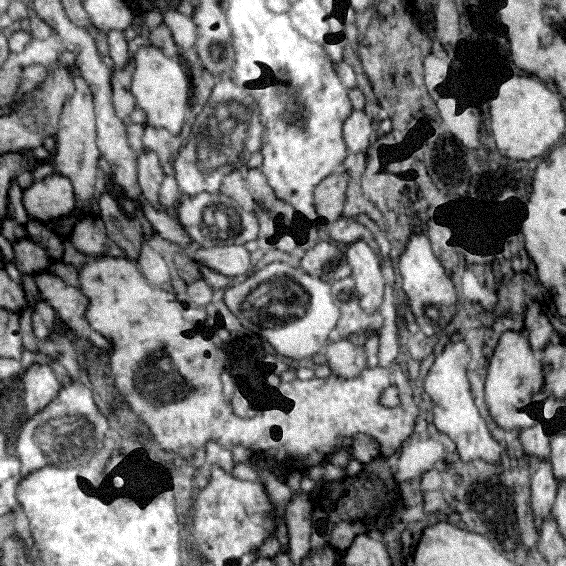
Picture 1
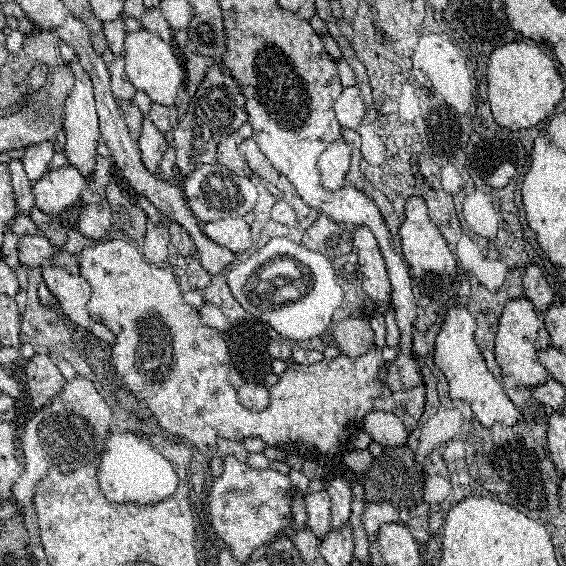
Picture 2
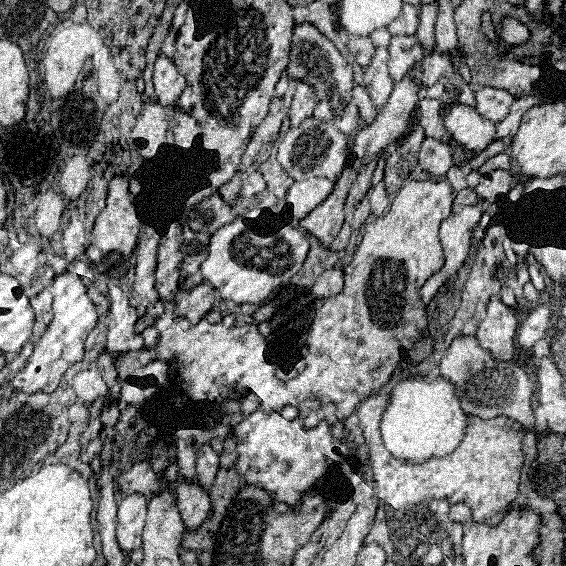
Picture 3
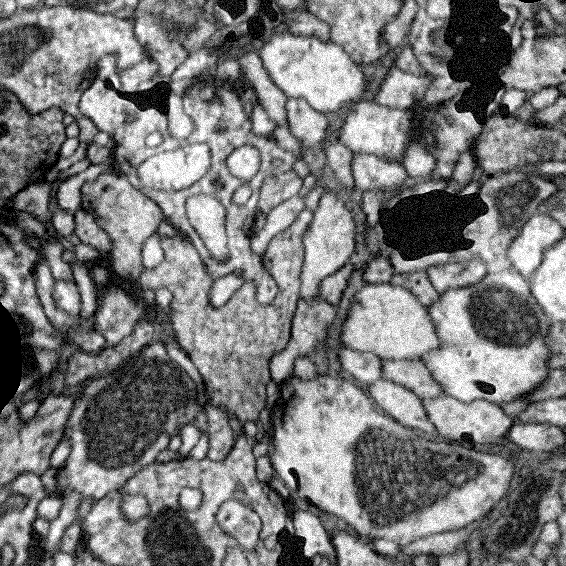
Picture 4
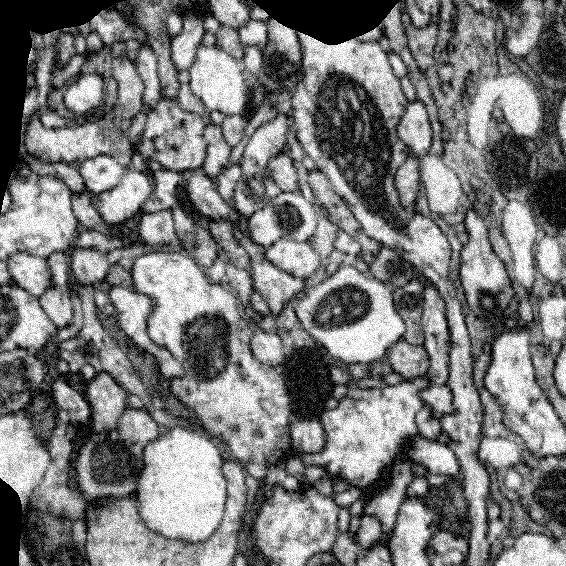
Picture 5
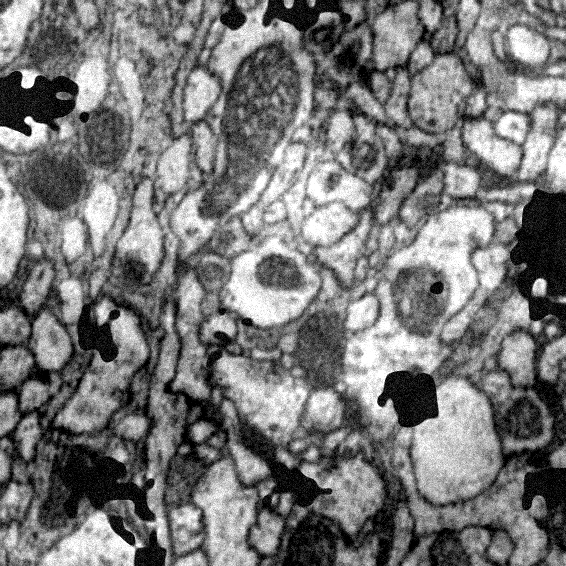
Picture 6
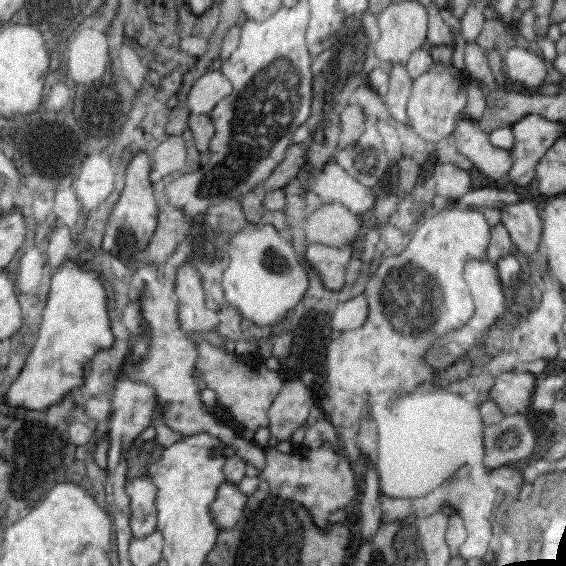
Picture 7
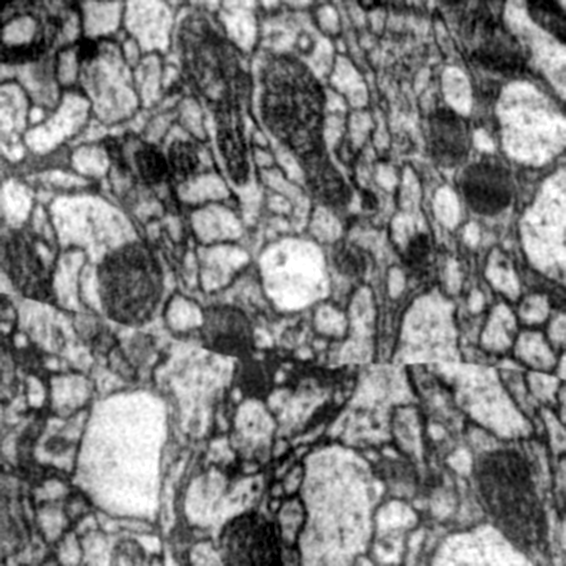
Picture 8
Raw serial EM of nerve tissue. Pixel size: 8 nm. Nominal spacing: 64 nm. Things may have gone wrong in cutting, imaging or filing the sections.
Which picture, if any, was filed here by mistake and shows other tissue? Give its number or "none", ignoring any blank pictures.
4

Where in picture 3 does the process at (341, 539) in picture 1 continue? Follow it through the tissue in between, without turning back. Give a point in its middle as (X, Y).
(140, 479)

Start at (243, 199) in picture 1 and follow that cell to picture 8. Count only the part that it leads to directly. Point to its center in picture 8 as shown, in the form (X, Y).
(190, 114)

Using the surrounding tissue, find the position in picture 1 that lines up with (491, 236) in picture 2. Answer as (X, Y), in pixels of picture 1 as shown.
(493, 263)

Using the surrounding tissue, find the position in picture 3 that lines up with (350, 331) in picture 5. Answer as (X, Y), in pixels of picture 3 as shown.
(250, 272)

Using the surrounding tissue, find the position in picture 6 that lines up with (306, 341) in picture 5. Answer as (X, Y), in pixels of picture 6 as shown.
(321, 306)

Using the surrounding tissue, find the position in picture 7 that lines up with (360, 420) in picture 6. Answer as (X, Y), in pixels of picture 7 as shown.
(324, 407)

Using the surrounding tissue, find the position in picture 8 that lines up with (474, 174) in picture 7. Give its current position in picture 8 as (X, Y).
(65, 156)

